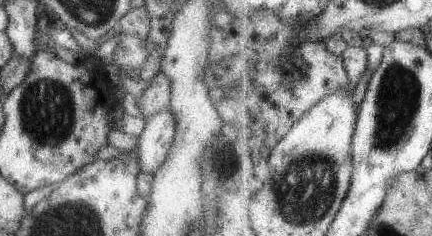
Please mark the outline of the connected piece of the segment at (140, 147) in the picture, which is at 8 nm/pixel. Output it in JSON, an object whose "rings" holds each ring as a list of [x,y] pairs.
{"rings":[[[167,109],[155,113],[145,121],[141,135],[138,135],[136,159],[141,173],[153,175],[171,149],[175,137],[175,119]]]}

